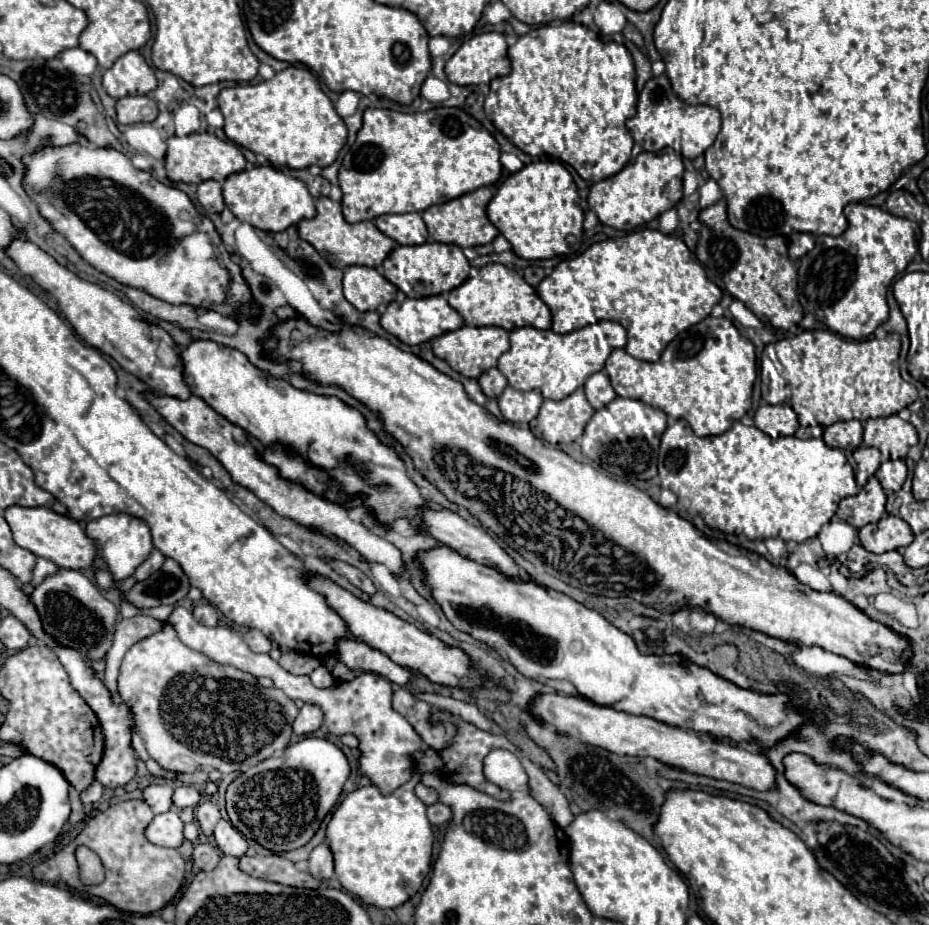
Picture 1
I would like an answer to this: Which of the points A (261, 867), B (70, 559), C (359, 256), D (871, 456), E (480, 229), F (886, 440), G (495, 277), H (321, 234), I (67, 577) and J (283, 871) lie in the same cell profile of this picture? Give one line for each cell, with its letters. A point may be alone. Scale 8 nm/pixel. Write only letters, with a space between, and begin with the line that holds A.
A J
B
C H
D
E
F
G
I

